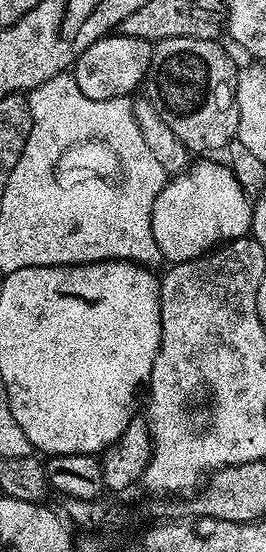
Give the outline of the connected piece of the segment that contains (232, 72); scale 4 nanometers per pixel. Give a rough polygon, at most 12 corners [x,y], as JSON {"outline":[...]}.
{"outline":[[215,39],[152,48],[147,98],[192,153],[236,138],[238,63]]}

